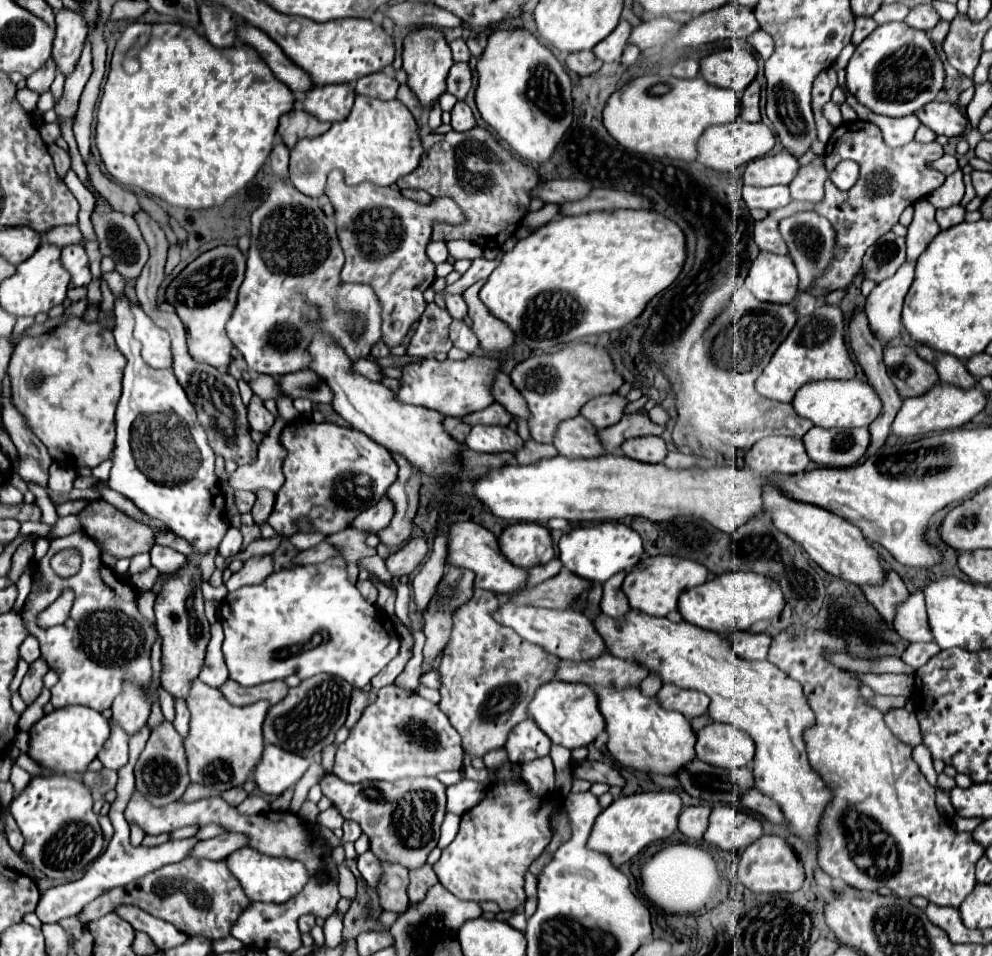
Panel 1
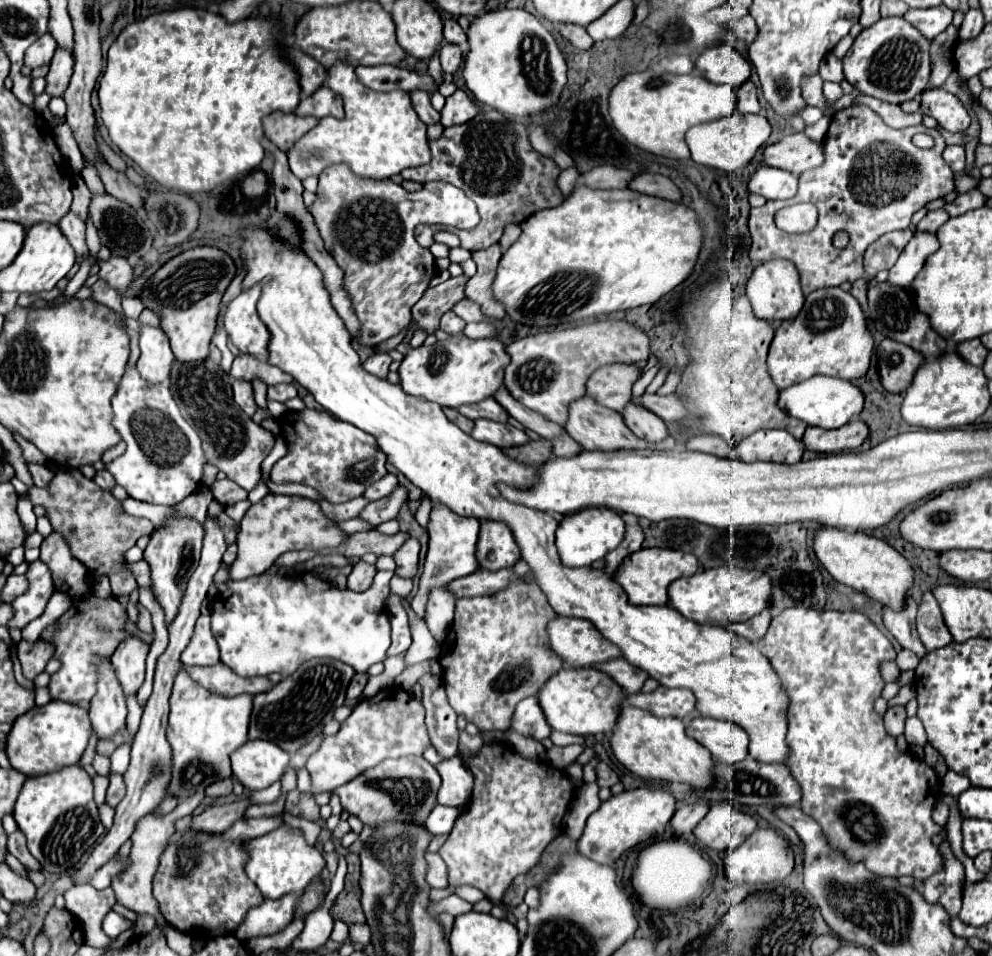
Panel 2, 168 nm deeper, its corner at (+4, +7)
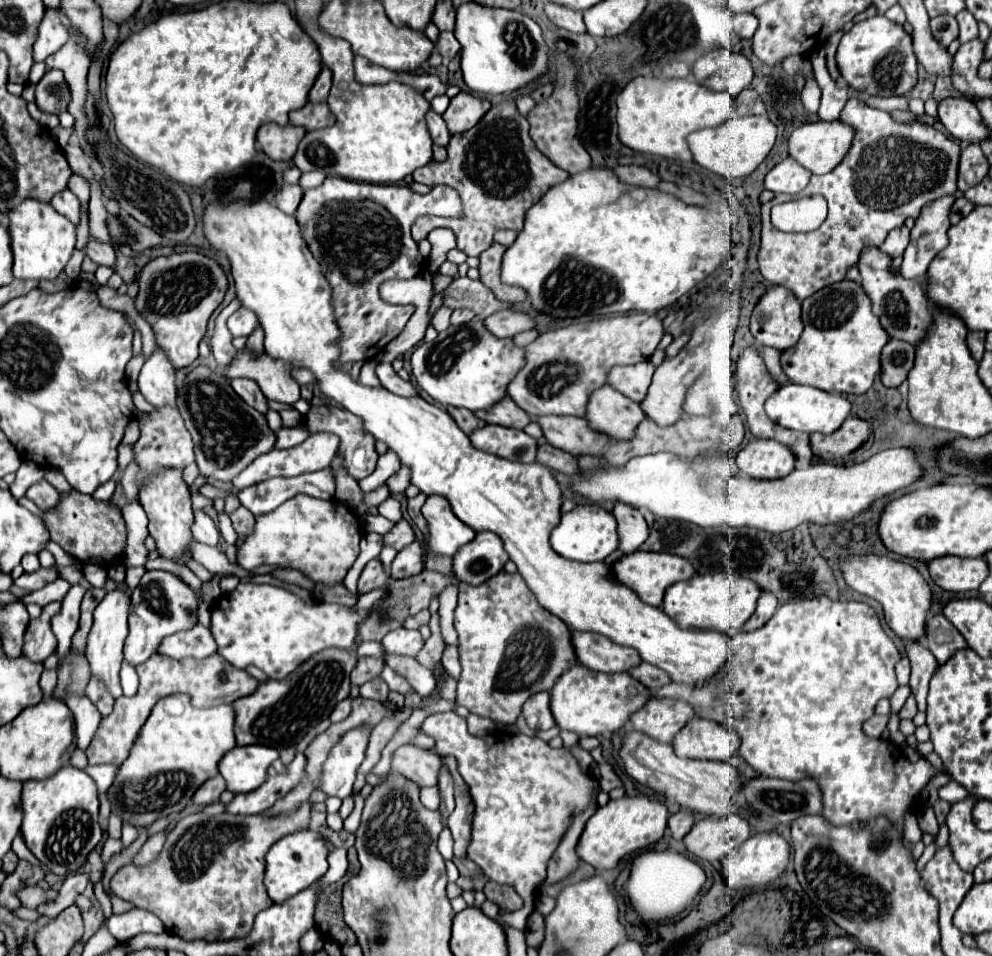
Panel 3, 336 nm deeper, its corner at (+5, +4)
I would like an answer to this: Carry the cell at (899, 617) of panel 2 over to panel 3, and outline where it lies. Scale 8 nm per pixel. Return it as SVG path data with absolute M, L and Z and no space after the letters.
M905 642L905 648L907 648L907 658L911 660L911 682L909 682L909 686L911 686L911 692L917 700L919 710L925 712L929 680L933 678L935 670L939 668L939 662L921 642Z

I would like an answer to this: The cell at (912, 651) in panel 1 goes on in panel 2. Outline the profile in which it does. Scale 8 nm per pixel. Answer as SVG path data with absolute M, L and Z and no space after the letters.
M902 649L896 657L896 663L900 669L914 669L918 665L918 661L920 661L920 657L912 655L912 651L908 651L908 649Z

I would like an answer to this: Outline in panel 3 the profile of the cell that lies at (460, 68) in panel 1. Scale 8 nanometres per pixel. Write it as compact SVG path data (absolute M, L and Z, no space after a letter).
M441 32L439 40L437 40L437 50L441 52L441 56L445 60L451 60L457 56L457 52L461 50L461 44L457 42L457 38L453 36L453 32Z

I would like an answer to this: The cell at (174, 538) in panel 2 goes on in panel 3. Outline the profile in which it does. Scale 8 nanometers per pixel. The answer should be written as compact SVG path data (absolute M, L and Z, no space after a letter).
M163 470L163 474L157 474L139 490L139 504L143 506L147 518L149 518L149 534L157 540L157 550L161 556L173 558L179 564L185 564L191 560L189 554L189 540L191 534L191 522L193 522L193 510L191 510L191 494L189 486L181 480L179 470Z

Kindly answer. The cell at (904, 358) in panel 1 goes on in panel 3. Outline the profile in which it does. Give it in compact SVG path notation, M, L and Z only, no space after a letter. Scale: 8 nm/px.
M891 340L881 354L881 382L887 388L897 388L913 368L915 346L903 340Z

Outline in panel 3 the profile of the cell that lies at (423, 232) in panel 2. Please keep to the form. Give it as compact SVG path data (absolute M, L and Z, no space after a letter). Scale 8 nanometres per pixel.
M503 100L495 104L489 114L481 118L481 122L463 132L455 134L447 146L449 158L441 164L429 162L427 166L413 172L413 180L437 186L447 184L455 188L463 202L461 218L437 218L423 216L413 224L415 242L427 238L427 234L435 228L449 228L457 236L457 248L467 256L479 256L493 244L493 234L501 228L509 228L521 232L525 212L539 202L539 198L555 184L561 184L569 178L569 174L557 168L549 158L545 158L529 136L529 122L519 114L513 100Z

